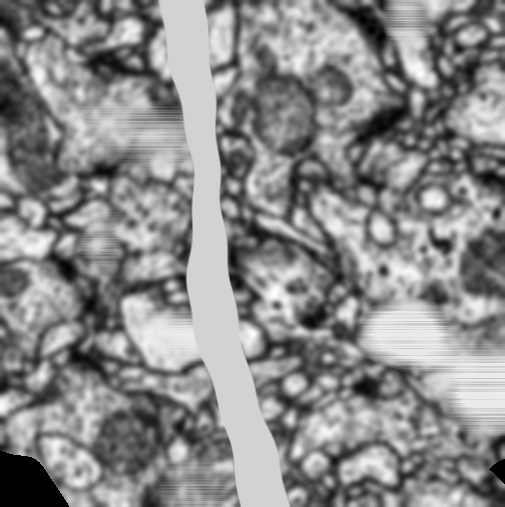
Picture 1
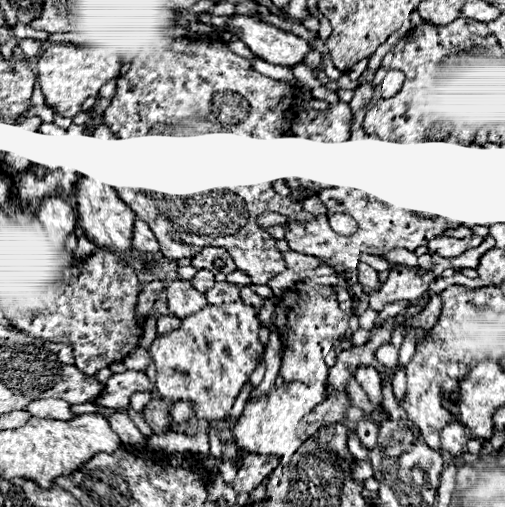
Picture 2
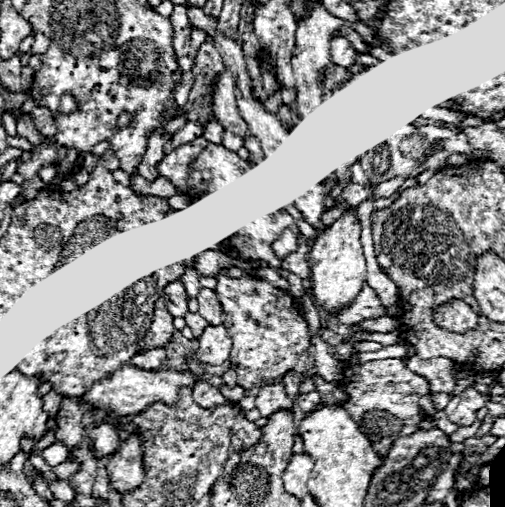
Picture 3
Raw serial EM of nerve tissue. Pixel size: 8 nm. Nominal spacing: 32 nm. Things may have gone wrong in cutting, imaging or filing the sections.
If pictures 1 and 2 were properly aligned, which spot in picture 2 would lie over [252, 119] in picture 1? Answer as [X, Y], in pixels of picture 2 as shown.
[193, 234]

